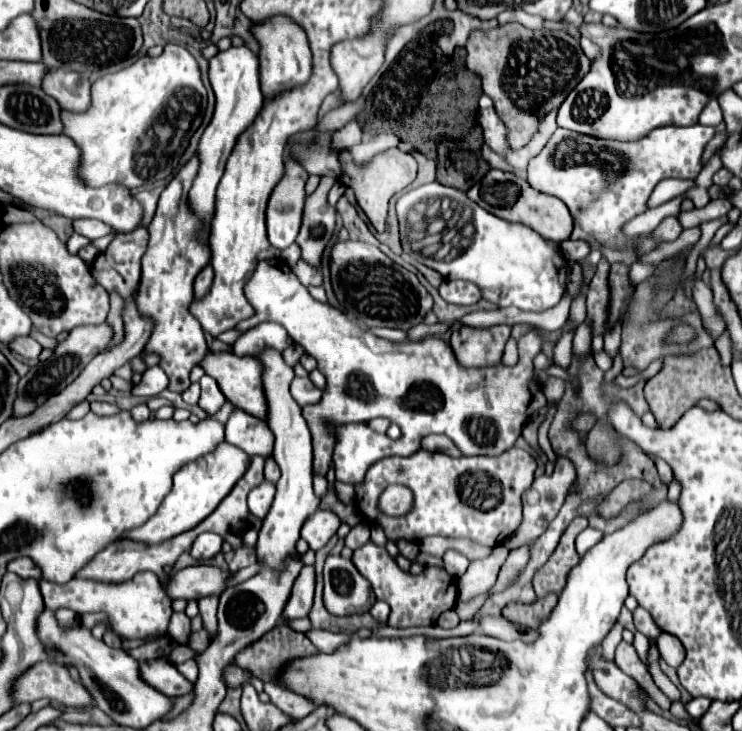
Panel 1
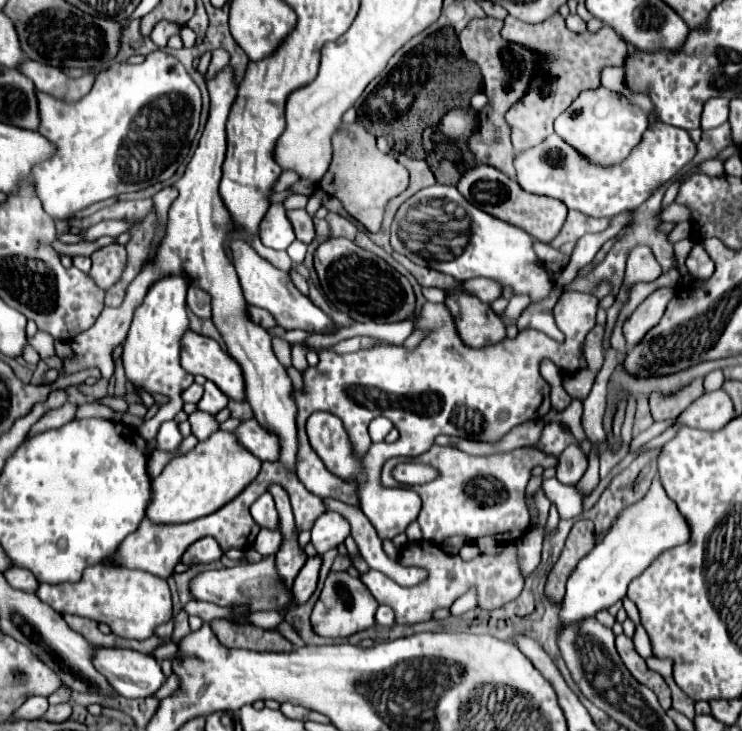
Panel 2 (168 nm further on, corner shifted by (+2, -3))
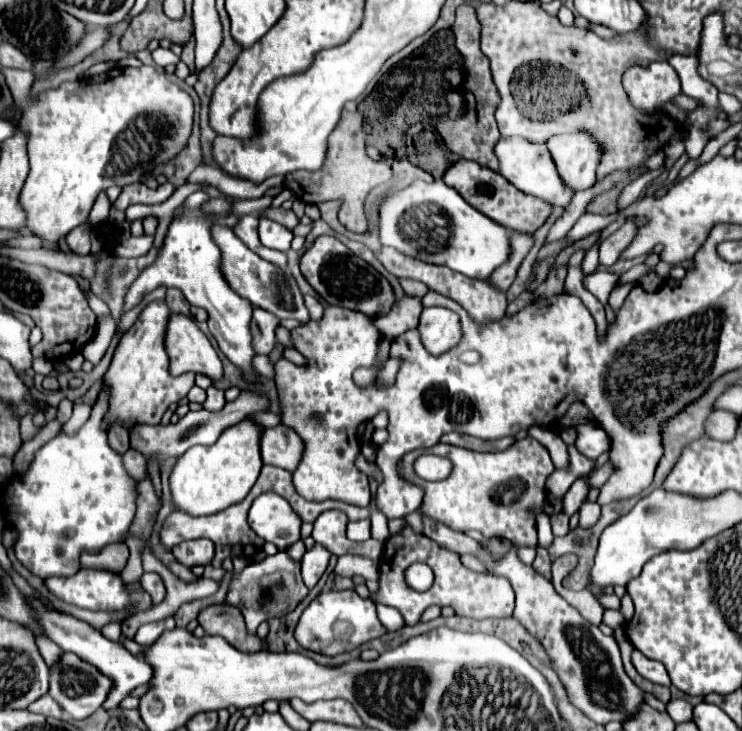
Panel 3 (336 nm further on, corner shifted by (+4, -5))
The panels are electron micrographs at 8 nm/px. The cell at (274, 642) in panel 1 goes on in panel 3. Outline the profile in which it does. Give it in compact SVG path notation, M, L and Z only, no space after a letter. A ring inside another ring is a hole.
M226 603L210 605L204 611L200 611L198 623L204 627L204 631L208 635L220 635L232 647L236 647L240 651L254 653L254 651L262 651L268 647L268 643L264 639L248 633L244 617L238 607L232 607Z

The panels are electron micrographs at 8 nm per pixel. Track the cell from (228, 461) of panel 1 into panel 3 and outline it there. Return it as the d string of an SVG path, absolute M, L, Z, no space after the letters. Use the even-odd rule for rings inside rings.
M240 421L228 427L216 445L190 447L180 455L170 473L170 491L174 511L184 511L192 517L218 513L234 503L240 503L258 479L262 469L260 459L260 427L252 421Z

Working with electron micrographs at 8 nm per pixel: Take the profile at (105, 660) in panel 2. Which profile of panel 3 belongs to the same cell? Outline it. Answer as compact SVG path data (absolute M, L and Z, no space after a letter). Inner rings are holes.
M28 599L28 603L34 607L34 611L38 613L40 619L40 627L44 629L44 633L62 647L62 651L70 651L76 653L80 659L86 659L86 663L92 663L100 673L108 675L108 679L112 679L112 691L108 693L108 699L104 701L104 709L116 709L120 705L120 701L124 697L128 697L136 687L150 683L154 669L138 655L132 655L122 643L114 643L110 639L106 639L98 629L90 627L88 623L66 615L66 613L58 613L58 611L50 611L46 609L40 601L32 601Z

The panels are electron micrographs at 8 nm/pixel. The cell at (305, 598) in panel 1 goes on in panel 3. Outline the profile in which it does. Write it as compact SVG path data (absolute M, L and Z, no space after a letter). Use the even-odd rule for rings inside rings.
M314 545L312 551L304 553L300 565L302 565L302 579L308 589L312 589L318 583L318 579L328 567L328 559L330 559L330 553L322 545Z

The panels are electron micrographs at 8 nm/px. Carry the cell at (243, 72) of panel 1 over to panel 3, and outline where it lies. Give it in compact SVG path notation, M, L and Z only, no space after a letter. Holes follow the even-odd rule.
M194 191L182 205L182 213L170 223L166 239L162 249L158 251L158 257L152 265L148 265L140 277L130 285L124 301L124 313L130 309L138 307L150 291L158 287L176 287L184 293L184 297L190 301L190 305L198 305L208 311L208 329L218 341L220 351L240 369L242 377L250 383L258 383L258 371L254 369L254 345L252 345L252 331L250 331L250 321L252 321L252 303L244 297L240 297L226 281L222 273L222 253L218 245L212 239L212 227L222 225L234 229L238 223L236 215L218 215L216 219L210 219L212 215L202 209L204 203L210 201L210 195L206 191Z

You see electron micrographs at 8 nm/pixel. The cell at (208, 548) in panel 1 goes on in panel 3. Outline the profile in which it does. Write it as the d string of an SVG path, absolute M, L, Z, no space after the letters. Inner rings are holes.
M196 539L196 541L184 541L180 543L180 547L176 547L174 557L186 565L186 567L194 567L194 565L208 565L214 559L214 543L208 539Z

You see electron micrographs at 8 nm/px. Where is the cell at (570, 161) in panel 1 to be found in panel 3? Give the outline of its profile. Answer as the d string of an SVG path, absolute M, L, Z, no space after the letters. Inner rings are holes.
M502 137L496 147L496 157L500 161L500 175L504 175L514 187L518 187L520 191L540 197L552 205L560 205L566 207L570 203L570 199L574 197L576 191L572 191L570 187L564 187L564 181L560 179L556 165L552 163L550 151L544 143L530 143L522 137Z

